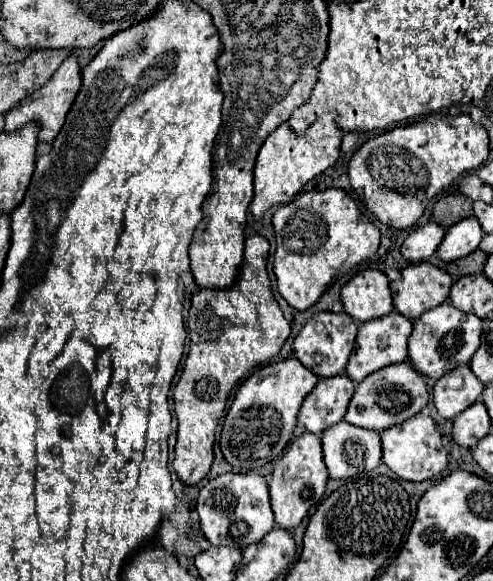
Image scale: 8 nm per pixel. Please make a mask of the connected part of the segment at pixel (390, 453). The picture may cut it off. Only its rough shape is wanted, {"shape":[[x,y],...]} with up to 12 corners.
{"shape":[[421,413],[381,431],[383,461],[407,481],[449,465],[435,421]]}

